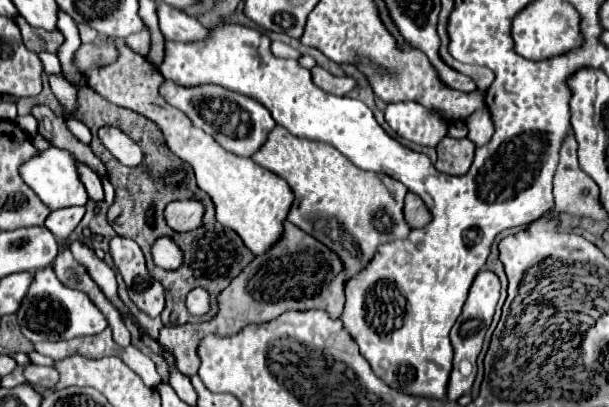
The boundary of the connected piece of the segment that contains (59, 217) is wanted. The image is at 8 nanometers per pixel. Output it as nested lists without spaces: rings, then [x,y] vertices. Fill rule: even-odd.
[[[70,206],[70,208],[54,210],[46,218],[46,224],[44,226],[48,226],[58,240],[66,240],[74,232],[74,228],[80,224],[84,212],[86,212],[84,206]]]

